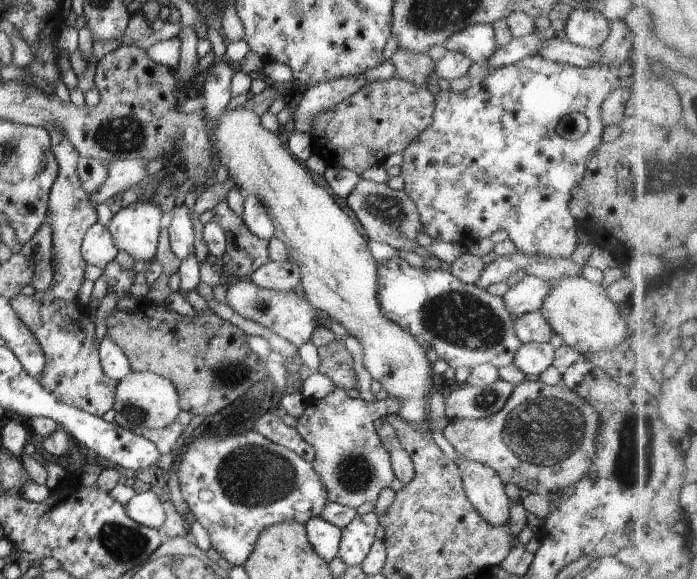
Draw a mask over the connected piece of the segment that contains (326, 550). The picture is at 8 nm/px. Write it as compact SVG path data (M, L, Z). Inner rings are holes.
M312 517L304 524L308 542L325 561L329 562L337 556L341 543L341 528L326 522L323 518Z

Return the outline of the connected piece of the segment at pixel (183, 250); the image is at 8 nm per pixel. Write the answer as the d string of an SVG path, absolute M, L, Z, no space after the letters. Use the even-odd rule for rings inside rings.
M186 205L174 207L169 222L169 241L171 249L183 261L194 256L194 230L192 228L192 216Z

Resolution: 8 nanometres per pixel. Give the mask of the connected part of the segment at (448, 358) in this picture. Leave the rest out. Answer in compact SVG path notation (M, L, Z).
M401 257L377 262L377 302L381 313L392 322L404 327L423 346L434 350L449 366L458 368L468 366L472 370L478 365L488 363L499 369L513 363L515 352L522 344L514 330L514 320L519 316L539 311L544 298L548 296L551 282L534 275L522 275L522 279L503 296L492 295L486 289L474 285L465 285L452 276L450 271L410 266Z

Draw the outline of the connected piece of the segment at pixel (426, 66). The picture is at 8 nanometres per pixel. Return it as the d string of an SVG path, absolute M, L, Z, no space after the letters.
M400 46L391 54L388 62L396 69L396 76L417 85L427 86L427 78L435 70L435 62L427 53L412 52Z

